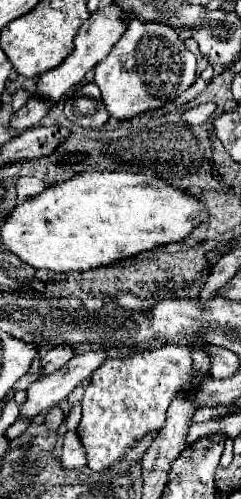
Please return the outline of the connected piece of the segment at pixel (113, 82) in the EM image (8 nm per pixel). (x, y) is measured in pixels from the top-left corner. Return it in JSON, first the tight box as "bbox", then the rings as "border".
{"bbox":[94,17,196,121],"border":[[[134,17],[124,19],[124,23],[126,23],[124,35],[112,47],[110,55],[102,63],[98,63],[94,67],[94,81],[100,87],[102,101],[104,101],[106,109],[108,109],[110,117],[114,117],[118,121],[132,119],[136,115],[142,115],[142,113],[148,113],[152,109],[158,109],[164,103],[170,103],[172,99],[182,95],[196,79],[196,57],[194,57],[194,53],[184,49],[184,43],[182,43],[180,35],[174,29],[170,29],[168,25],[138,21]]]}

